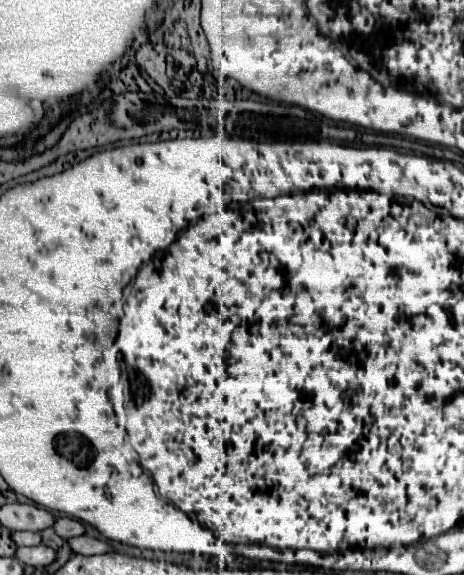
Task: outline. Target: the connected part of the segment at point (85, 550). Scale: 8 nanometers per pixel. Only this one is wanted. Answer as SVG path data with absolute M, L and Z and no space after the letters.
M75 536L75 538L69 538L67 540L69 548L75 552L75 554L105 554L105 552L111 552L109 544L97 540L97 538L91 538L91 536Z

